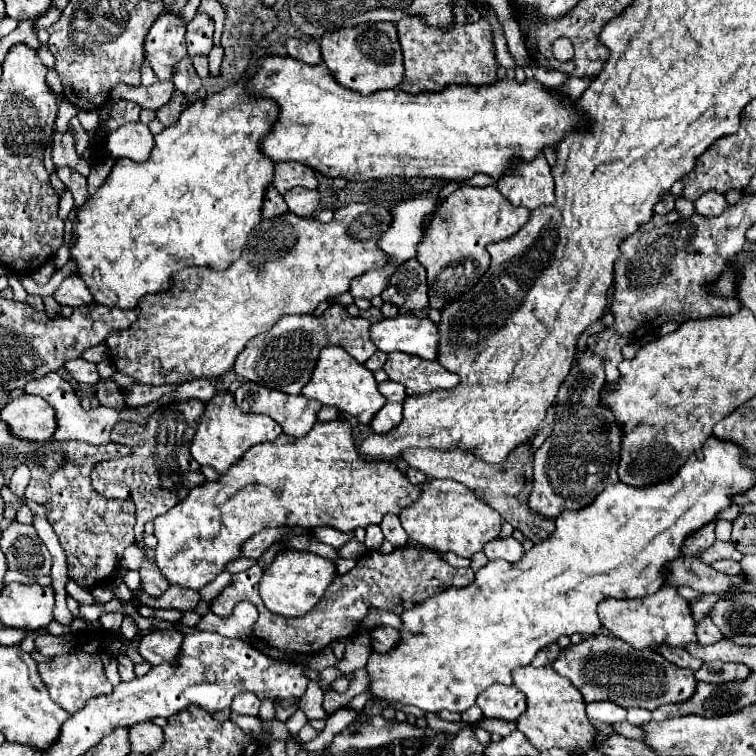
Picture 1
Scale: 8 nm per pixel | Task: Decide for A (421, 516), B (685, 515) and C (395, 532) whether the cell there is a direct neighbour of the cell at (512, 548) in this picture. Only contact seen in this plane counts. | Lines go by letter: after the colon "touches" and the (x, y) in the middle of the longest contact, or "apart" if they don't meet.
A: touches (489, 541)
B: touches (508, 561)
C: apart

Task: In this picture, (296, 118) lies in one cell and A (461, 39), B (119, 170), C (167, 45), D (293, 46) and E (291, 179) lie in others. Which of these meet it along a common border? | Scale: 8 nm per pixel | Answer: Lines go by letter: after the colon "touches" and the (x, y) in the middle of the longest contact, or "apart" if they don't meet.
A: touches (444, 88)
B: touches (271, 123)
C: apart
D: touches (303, 61)
E: touches (299, 162)

